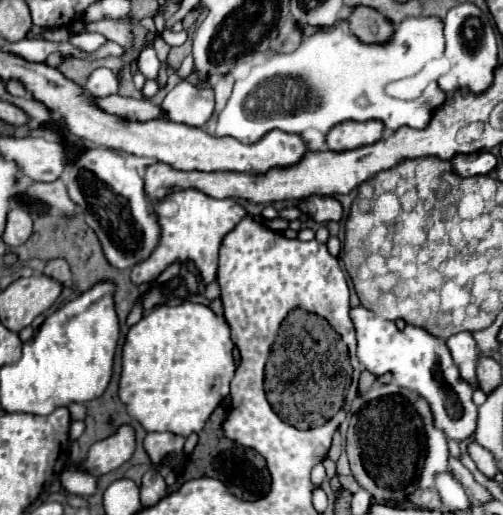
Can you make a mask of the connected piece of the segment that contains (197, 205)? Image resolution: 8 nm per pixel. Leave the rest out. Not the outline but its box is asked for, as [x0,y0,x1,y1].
[132,189,248,285]

